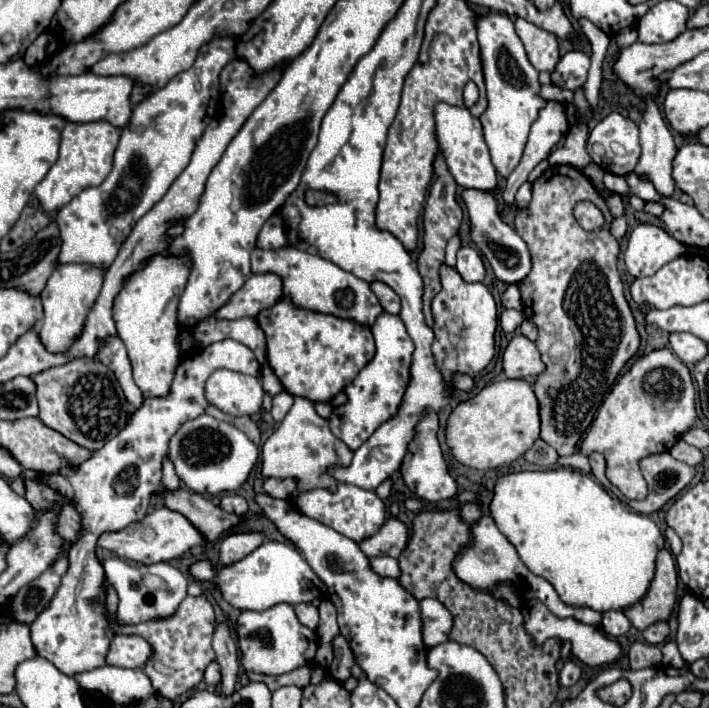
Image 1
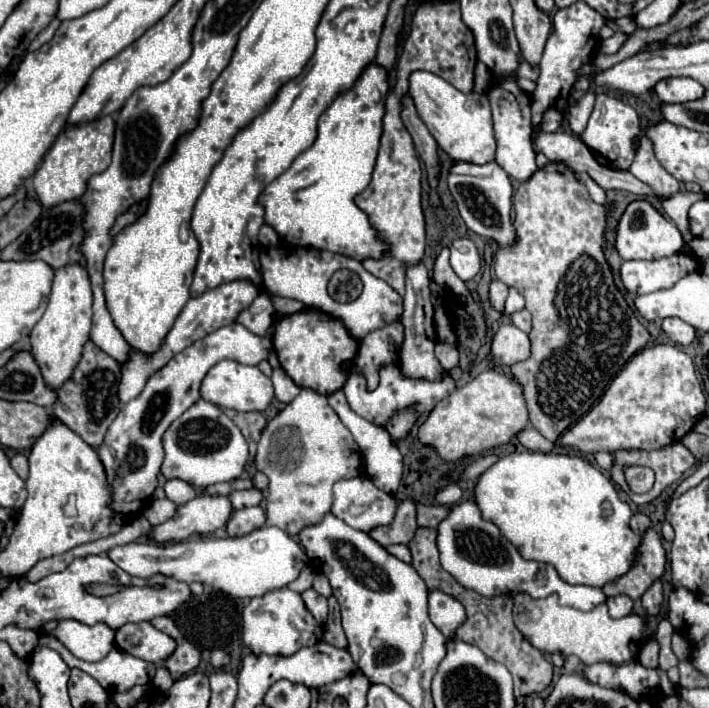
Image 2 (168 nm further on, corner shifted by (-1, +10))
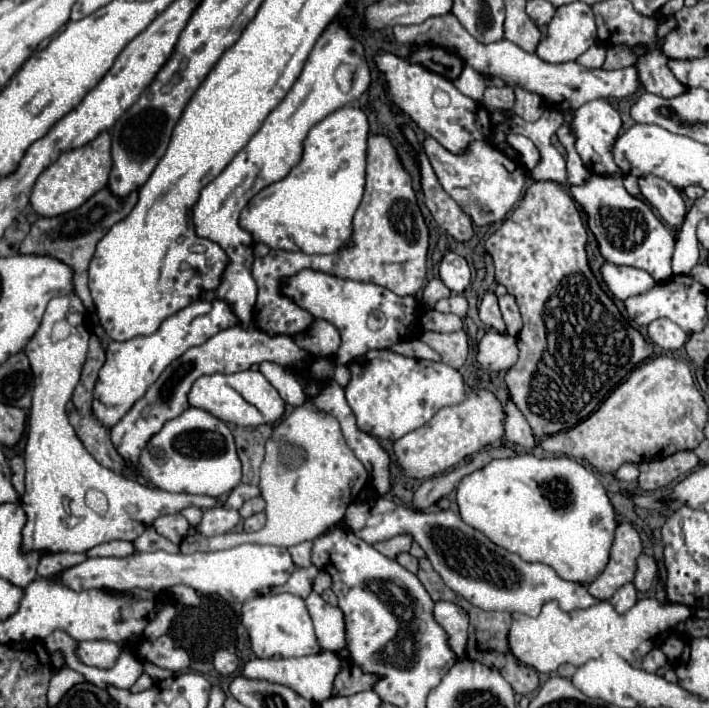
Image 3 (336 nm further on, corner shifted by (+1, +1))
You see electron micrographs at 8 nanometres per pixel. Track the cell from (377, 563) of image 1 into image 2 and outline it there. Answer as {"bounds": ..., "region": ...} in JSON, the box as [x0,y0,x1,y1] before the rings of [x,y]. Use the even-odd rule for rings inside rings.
{"bounds":[386,544,412,562],"region":[[[392,544],[392,546],[388,546],[386,548],[390,554],[394,554],[396,558],[400,558],[402,562],[412,562],[412,556],[410,556],[410,550],[408,550],[408,546],[404,546],[404,544]]]}

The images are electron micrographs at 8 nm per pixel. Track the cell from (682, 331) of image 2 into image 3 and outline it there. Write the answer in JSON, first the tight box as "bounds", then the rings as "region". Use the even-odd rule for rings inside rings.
{"bounds":[648,319,688,351],"region":[[[670,319],[652,321],[648,325],[648,335],[656,345],[660,345],[666,351],[674,351],[674,349],[684,347],[684,343],[688,339],[688,335],[676,323],[672,323]]]}

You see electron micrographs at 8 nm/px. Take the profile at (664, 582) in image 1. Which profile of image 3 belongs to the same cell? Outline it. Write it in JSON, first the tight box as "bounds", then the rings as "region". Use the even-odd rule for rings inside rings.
{"bounds":[588,523,644,601],"region":[[[620,523],[610,551],[610,563],[604,573],[588,585],[588,593],[598,601],[608,601],[618,587],[634,581],[636,559],[642,553],[644,549],[638,531],[630,523]]]}

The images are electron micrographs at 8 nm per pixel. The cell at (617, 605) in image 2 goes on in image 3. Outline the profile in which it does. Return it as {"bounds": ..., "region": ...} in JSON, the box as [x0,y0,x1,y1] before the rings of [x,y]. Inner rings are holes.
{"bounds":[610,583,638,615],"region":[[[632,583],[620,587],[620,589],[614,593],[614,597],[610,599],[612,607],[614,607],[620,615],[624,615],[636,601],[638,601],[638,593],[636,593],[636,589],[634,589]]]}

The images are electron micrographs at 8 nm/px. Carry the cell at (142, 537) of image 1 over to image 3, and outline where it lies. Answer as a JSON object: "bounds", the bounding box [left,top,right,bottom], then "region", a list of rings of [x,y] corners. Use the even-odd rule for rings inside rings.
{"bounds":[196,507,240,537],"region":[[[214,507],[214,509],[204,511],[200,523],[196,525],[196,531],[204,537],[222,535],[222,533],[228,533],[228,531],[236,529],[238,521],[240,521],[238,511],[226,509],[226,507]]]}

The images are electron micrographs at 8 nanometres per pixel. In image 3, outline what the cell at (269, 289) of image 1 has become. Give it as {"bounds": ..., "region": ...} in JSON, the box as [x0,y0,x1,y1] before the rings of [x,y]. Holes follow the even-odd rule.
{"bounds":[94,299,238,427],"region":[[[198,299],[176,315],[168,317],[150,337],[136,337],[124,343],[110,341],[106,347],[106,363],[100,369],[98,385],[94,389],[94,415],[98,417],[98,421],[104,427],[116,425],[174,359],[178,359],[190,347],[206,343],[218,331],[234,325],[238,325],[238,317],[224,299]]]}

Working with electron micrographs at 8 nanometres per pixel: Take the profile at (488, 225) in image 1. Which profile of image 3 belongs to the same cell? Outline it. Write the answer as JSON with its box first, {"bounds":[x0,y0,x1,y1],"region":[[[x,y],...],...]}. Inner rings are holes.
{"bounds":[424,137,526,227],"region":[[[426,137],[424,151],[444,191],[460,205],[460,209],[472,219],[476,227],[500,223],[522,195],[522,187],[526,181],[524,165],[516,163],[516,159],[510,159],[506,153],[492,145],[474,141],[464,155],[452,155],[438,141]]]}

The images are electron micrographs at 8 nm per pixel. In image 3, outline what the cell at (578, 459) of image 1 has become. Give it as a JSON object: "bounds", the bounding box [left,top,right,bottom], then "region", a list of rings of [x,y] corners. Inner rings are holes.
{"bounds":[612,463,638,481],"region":[[[626,463],[622,467],[618,467],[614,473],[612,473],[616,479],[620,481],[636,481],[638,477],[638,467],[634,463]]]}

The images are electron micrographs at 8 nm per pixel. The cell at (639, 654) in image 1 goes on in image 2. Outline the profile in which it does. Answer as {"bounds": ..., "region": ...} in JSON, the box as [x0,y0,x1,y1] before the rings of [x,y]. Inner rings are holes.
{"bounds":[638,638,660,668],"region":[[[650,638],[642,650],[640,650],[640,656],[638,656],[638,662],[642,666],[648,666],[648,668],[658,668],[658,652],[660,652],[660,646],[654,638]]]}

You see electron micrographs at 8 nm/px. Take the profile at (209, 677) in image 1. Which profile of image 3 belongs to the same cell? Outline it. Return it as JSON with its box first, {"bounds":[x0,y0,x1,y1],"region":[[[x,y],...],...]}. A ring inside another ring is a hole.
{"bounds":[214,649,238,675],"region":[[[220,649],[216,655],[214,655],[214,669],[220,673],[220,675],[230,675],[234,673],[238,667],[238,657],[226,649]]]}

